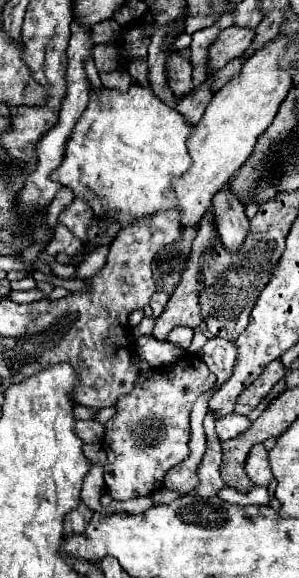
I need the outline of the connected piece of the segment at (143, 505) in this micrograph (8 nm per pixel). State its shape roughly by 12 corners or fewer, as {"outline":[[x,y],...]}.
{"outline":[[151,496],[121,502],[123,510],[141,514],[159,506]]}

